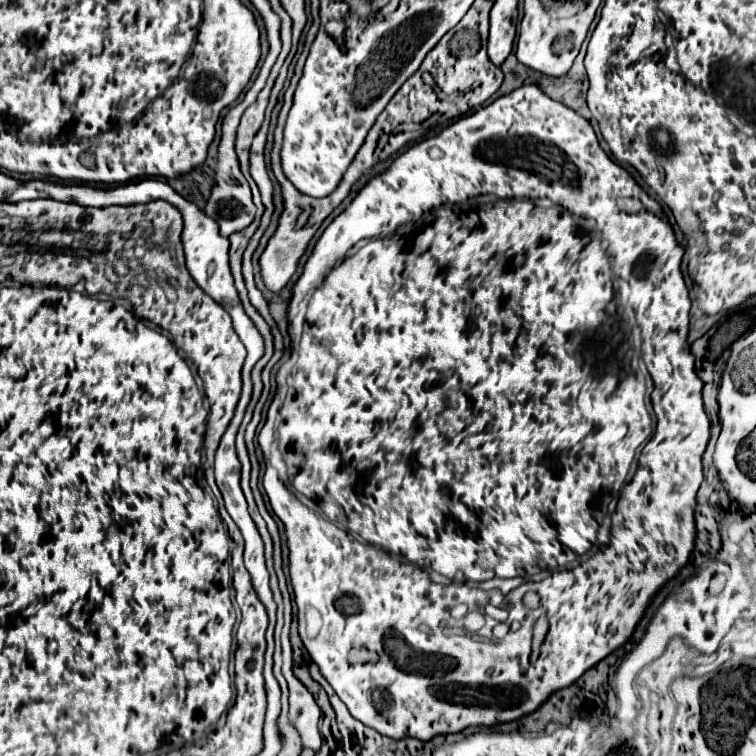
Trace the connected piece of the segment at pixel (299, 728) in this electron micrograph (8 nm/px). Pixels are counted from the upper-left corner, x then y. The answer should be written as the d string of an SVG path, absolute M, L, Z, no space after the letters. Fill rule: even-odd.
M295 687L289 697L289 723L301 737L303 749L317 751L321 747L321 733L319 733L319 717L321 711L315 699L309 695L305 687Z

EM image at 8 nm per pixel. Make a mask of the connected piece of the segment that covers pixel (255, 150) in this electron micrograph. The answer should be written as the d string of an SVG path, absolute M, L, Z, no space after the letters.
M267 123L261 127L261 131L255 135L253 139L253 145L249 149L249 173L251 177L255 179L259 191L261 191L261 201L265 205L265 211L263 211L263 217L261 217L261 223L257 227L257 231L253 233L255 241L261 239L263 231L267 229L269 225L269 219L271 219L271 213L273 213L273 203L271 203L271 195L273 195L273 187L271 187L271 177L269 177L269 171L265 167L265 141L267 141Z

